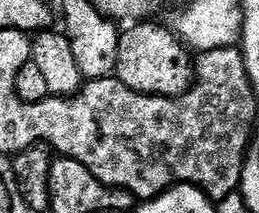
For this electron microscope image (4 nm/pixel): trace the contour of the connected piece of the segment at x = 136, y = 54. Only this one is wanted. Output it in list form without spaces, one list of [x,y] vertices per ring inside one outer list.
[[[136,22],[128,29],[120,32],[118,42],[118,54],[116,55],[115,79],[119,83],[125,84],[130,90],[144,92],[148,96],[182,96],[188,91],[190,81],[194,76],[194,60],[189,49],[182,43],[180,36],[175,31],[167,32],[164,28],[159,28],[156,24],[149,22]]]

